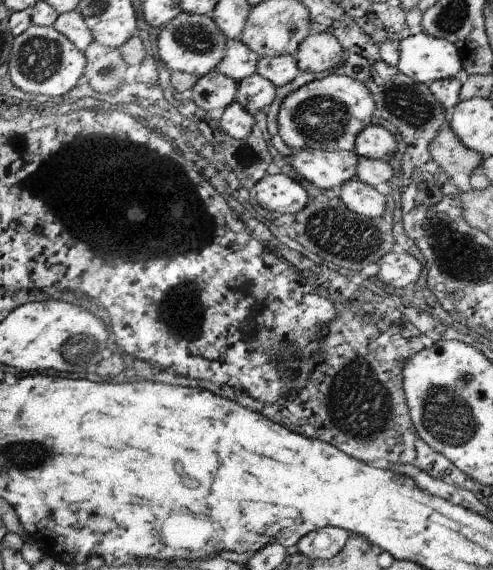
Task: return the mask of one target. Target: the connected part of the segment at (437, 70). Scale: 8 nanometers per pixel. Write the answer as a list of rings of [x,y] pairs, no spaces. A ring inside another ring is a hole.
[[[424,32],[410,35],[400,42],[400,56],[397,69],[416,82],[430,85],[434,81],[451,79],[463,69],[463,60],[459,55],[457,44],[445,38],[435,37]]]

